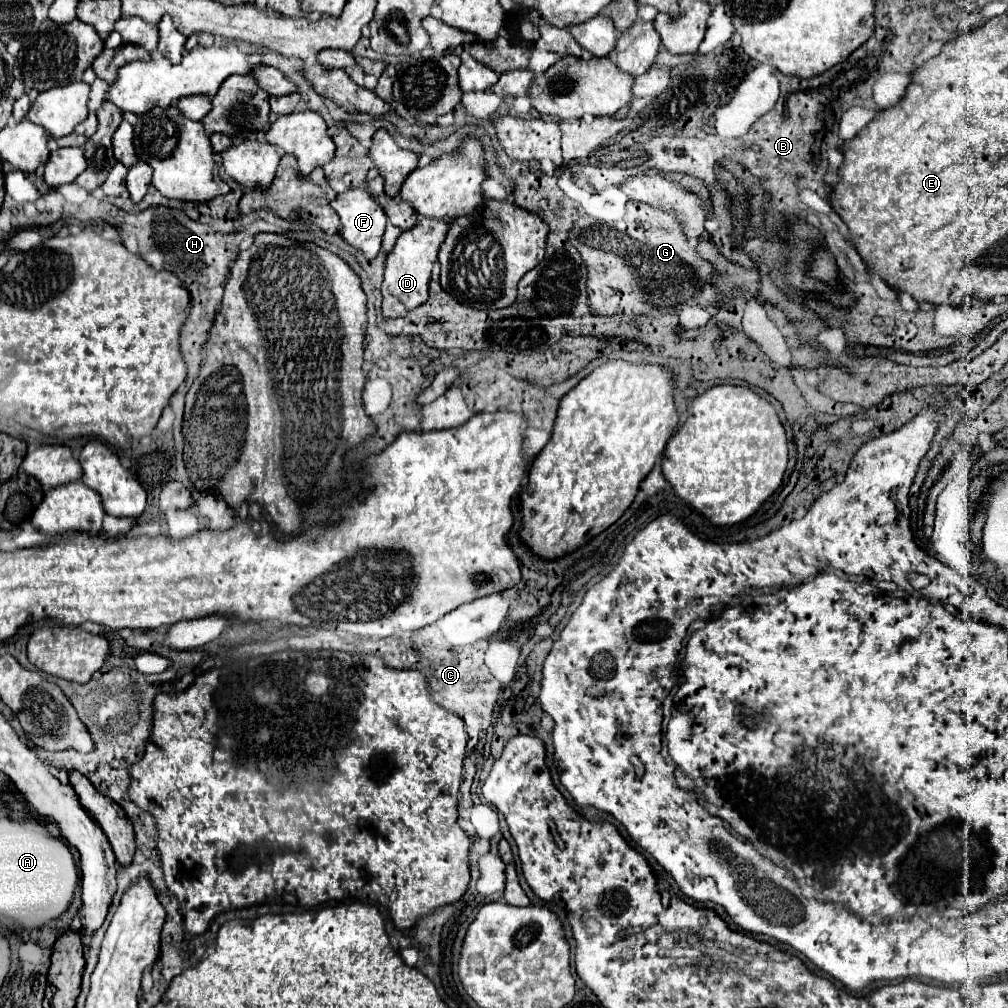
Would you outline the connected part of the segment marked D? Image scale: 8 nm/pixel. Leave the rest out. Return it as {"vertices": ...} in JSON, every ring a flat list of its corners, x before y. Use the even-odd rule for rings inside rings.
{"vertices":[[420,218,414,228,402,232,388,254,384,284,382,284,382,314,384,318,398,318,428,300,428,282,432,266,438,258,438,248,448,234,448,222,436,218]]}

